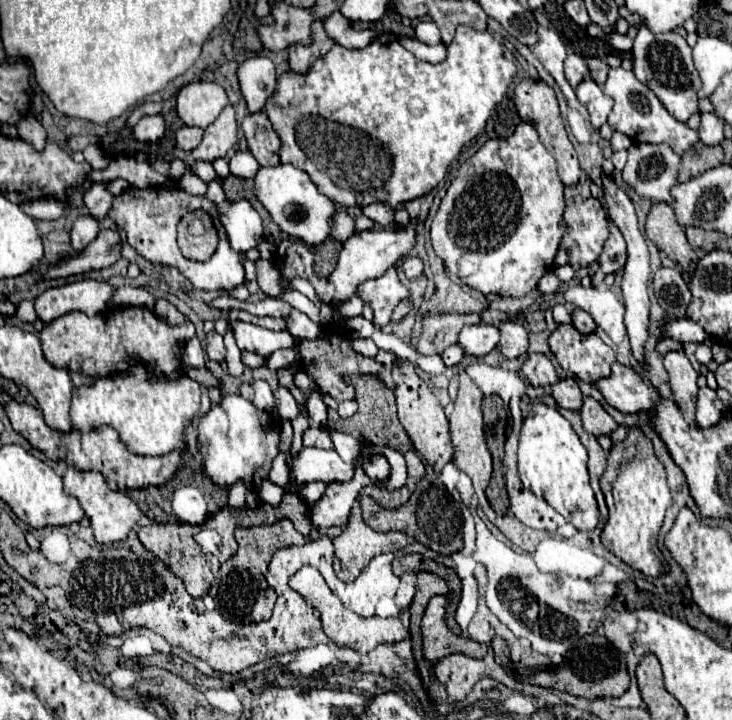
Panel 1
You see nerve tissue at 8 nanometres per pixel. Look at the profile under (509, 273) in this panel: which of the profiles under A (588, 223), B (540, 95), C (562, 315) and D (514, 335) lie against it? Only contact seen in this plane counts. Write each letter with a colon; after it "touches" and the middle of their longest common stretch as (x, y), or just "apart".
A: touches (564, 224)
B: touches (546, 149)
C: apart
D: apart

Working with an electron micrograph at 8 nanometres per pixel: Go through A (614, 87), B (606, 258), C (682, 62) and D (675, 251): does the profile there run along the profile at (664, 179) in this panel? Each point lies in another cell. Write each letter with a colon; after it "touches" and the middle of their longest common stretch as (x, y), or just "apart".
A: touches (659, 143)
B: apart
C: apart
D: touches (661, 201)

